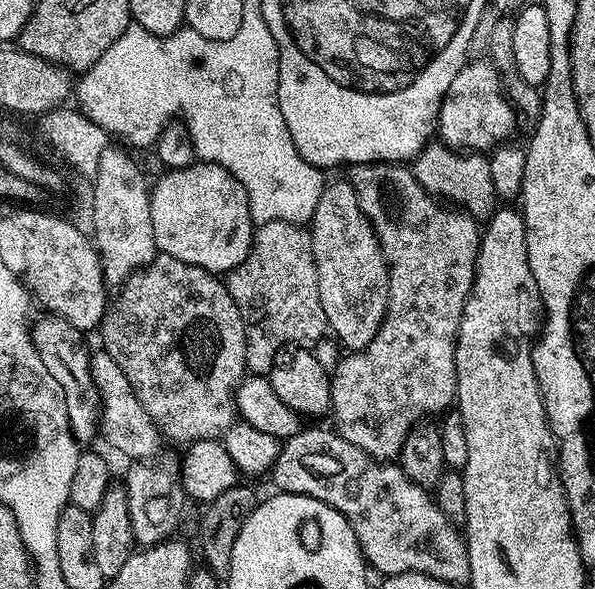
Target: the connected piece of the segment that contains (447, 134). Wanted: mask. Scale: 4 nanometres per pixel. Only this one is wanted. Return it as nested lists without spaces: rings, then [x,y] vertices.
[[[476,60],[463,65],[456,79],[452,79],[452,87],[448,87],[438,112],[436,133],[450,149],[485,154],[513,138],[510,136],[518,125],[517,120],[516,110],[503,90],[501,76],[489,60]]]

